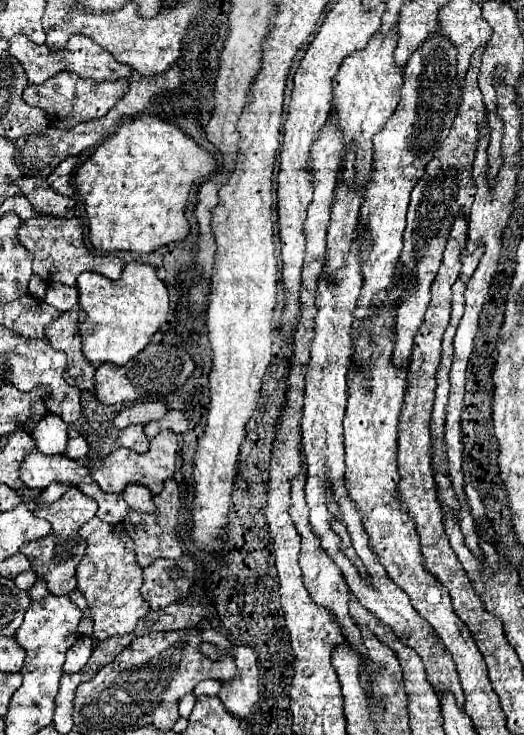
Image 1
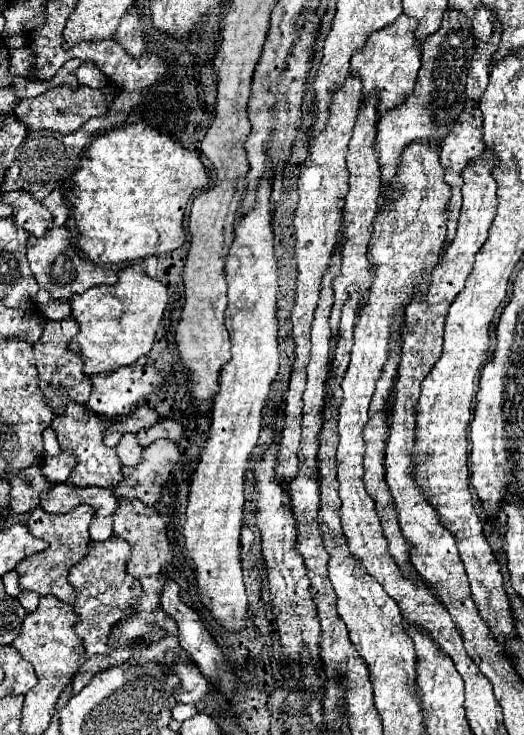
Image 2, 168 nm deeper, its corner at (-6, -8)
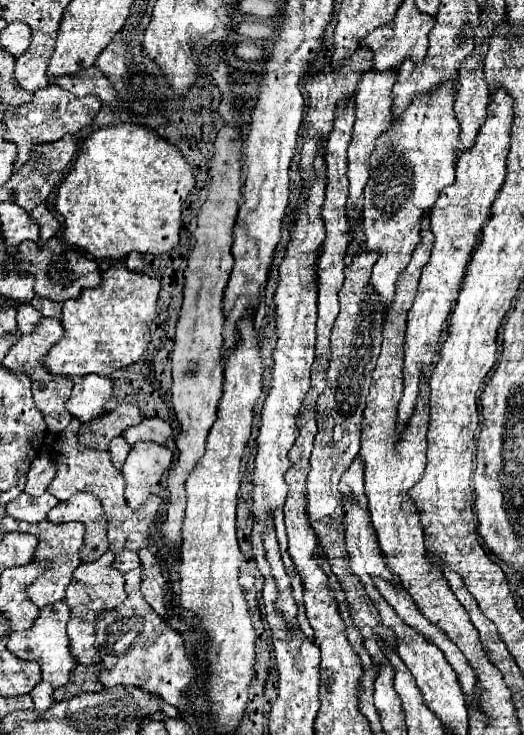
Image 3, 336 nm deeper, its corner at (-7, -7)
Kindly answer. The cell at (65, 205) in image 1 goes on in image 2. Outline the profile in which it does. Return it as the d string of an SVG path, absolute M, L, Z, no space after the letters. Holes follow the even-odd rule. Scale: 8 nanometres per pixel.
M11 191L3 193L3 201L13 205L13 219L17 227L33 233L35 237L43 237L45 231L53 225L53 215L41 201L37 201L29 191Z

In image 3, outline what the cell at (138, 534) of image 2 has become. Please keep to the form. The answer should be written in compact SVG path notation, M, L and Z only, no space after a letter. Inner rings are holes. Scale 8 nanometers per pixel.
M72 420L56 438L54 444L48 452L50 460L56 464L56 476L52 480L52 484L48 486L50 494L54 494L60 502L66 502L72 494L76 492L90 492L94 496L100 498L104 510L106 510L106 518L108 518L108 540L110 540L110 552L114 554L114 566L122 572L140 568L140 560L138 560L138 550L148 546L148 538L150 538L150 526L156 518L156 512L152 510L152 506L142 506L142 510L130 510L128 504L124 502L124 490L126 489L126 480L115 466L112 466L110 454L88 448L84 444L80 444L76 440L76 430L80 428L80 422Z

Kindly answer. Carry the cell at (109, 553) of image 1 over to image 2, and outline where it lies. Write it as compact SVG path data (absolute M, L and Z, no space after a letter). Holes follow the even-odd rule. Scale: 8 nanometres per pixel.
M111 535L107 541L89 541L89 553L83 561L79 561L71 573L69 583L77 591L77 603L73 609L79 615L77 633L85 643L87 655L109 655L113 647L109 645L111 631L127 617L135 615L131 605L133 599L143 595L141 583L127 573L127 559L131 557L131 547L125 539Z

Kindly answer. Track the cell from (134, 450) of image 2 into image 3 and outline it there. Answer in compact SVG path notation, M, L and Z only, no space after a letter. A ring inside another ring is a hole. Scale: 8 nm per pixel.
M118 436L118 438L114 438L114 440L110 442L108 450L110 450L110 454L112 454L112 462L114 462L114 466L116 466L116 468L120 468L120 466L124 464L124 458L128 456L130 444L126 444L122 436Z

